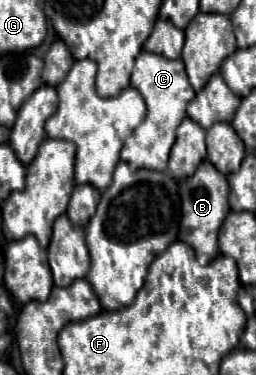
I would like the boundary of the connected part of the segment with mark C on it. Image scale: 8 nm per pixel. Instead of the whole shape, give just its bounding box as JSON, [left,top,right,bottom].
[120,51,194,171]

